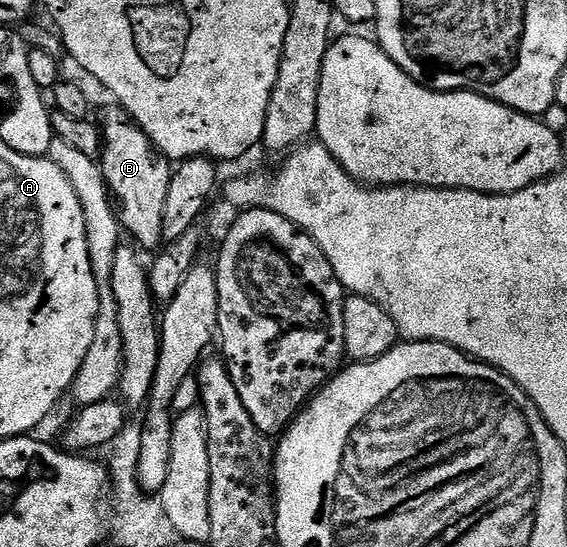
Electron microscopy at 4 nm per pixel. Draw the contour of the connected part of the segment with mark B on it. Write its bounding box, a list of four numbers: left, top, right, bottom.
[99,104,174,251]

